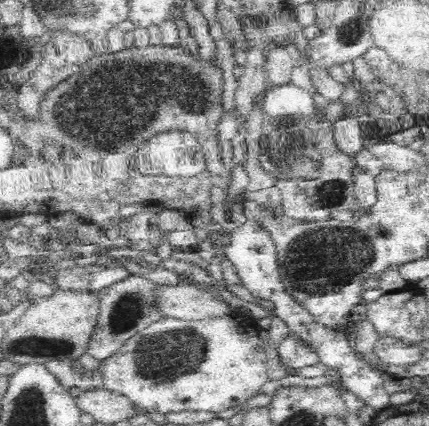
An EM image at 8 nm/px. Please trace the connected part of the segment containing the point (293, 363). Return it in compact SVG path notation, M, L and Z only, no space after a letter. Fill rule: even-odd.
M291 333L278 343L280 362L290 372L319 363L318 355Z

